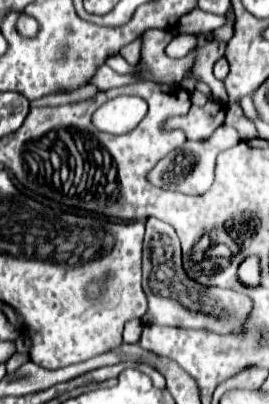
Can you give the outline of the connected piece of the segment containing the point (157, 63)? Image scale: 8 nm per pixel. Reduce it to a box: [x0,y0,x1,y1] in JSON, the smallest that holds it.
[141,29,189,84]

